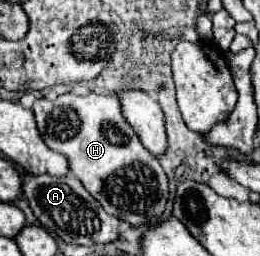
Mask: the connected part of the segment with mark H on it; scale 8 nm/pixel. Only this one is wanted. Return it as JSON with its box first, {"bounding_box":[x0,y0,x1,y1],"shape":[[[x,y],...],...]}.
{"bounding_box":[33,92,169,226],"shape":[[[91,92],[87,96],[61,94],[57,100],[41,98],[33,104],[33,114],[45,144],[69,158],[71,172],[83,182],[89,194],[101,202],[107,214],[131,226],[161,220],[169,198],[167,174],[123,118],[117,96]]]}

